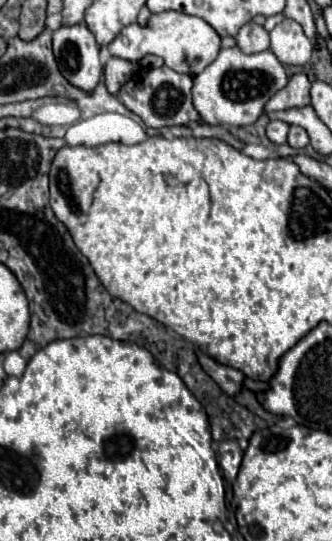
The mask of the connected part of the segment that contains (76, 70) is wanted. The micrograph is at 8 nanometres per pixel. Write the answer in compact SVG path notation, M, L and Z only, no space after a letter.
M85 24L61 26L53 32L53 52L61 74L77 88L89 92L101 80L99 44Z

